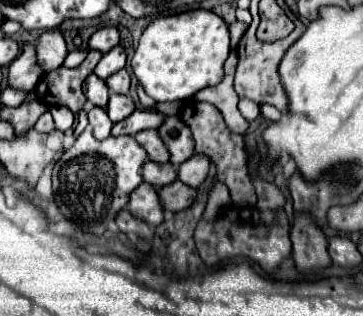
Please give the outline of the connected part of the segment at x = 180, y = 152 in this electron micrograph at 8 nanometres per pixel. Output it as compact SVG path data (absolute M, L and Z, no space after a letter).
M167 117L159 129L159 135L171 153L173 165L181 165L189 157L193 157L195 141L193 141L191 129L179 117Z

